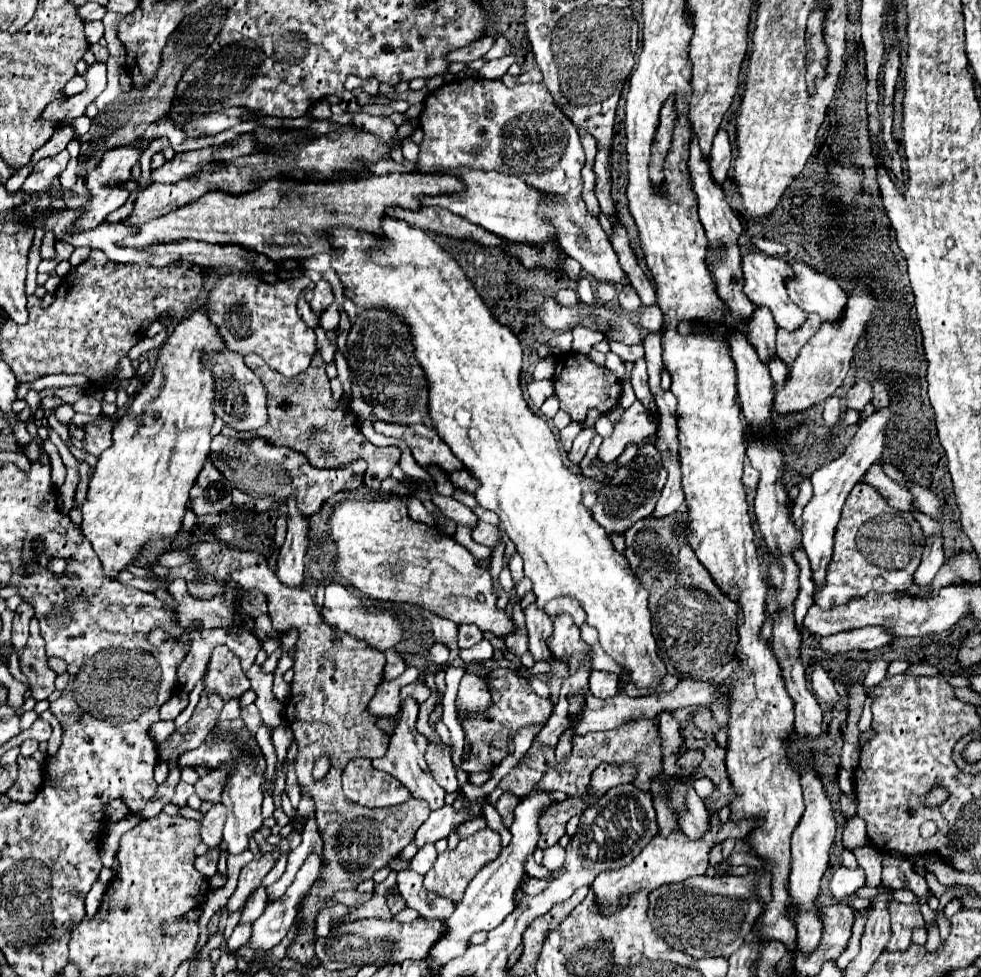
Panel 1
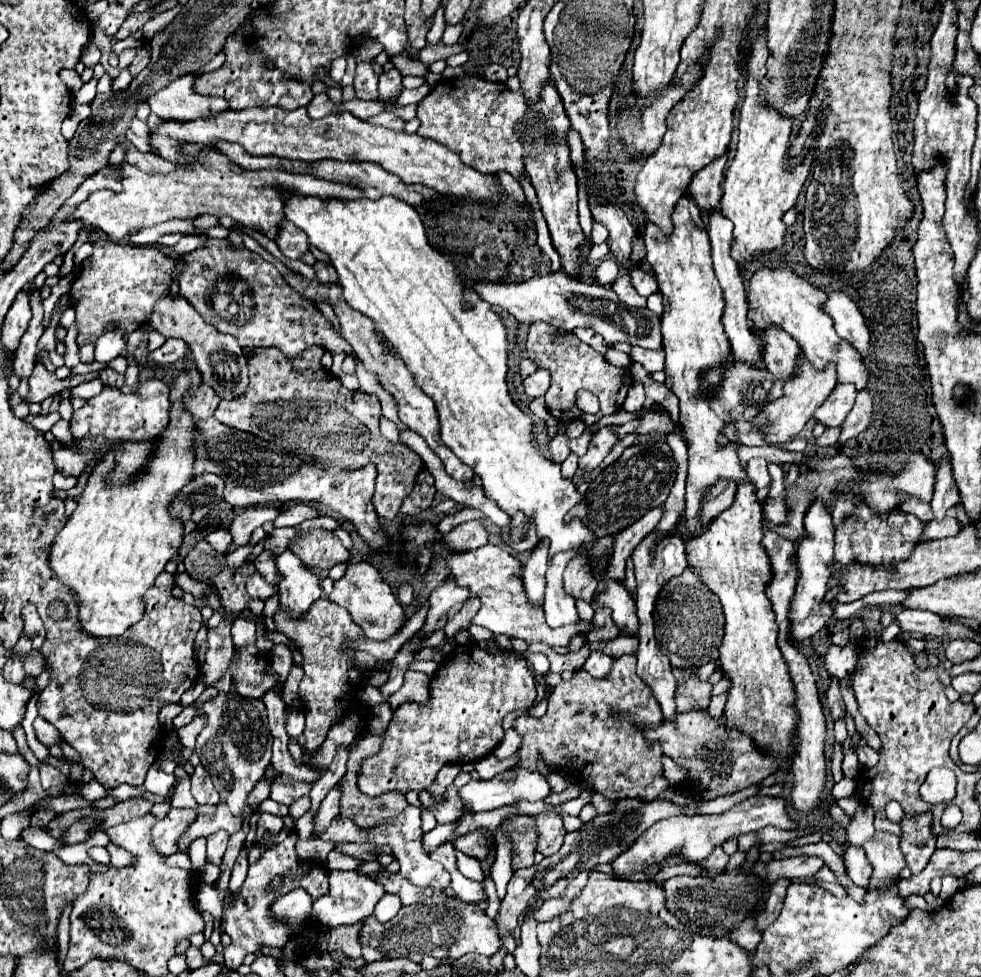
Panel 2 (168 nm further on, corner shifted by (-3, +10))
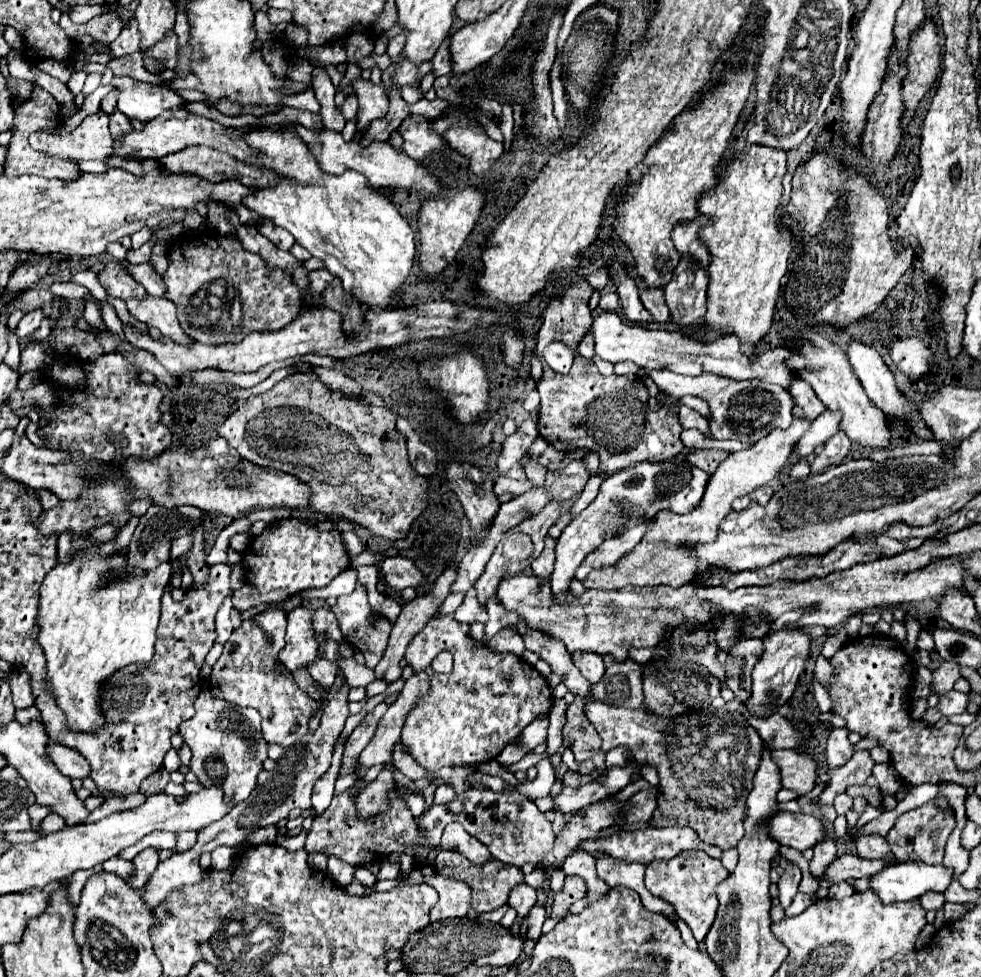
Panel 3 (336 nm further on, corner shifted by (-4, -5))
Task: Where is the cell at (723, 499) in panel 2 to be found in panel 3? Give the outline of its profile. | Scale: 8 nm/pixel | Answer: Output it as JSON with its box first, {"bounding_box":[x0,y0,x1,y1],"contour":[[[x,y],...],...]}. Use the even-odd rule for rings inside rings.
{"bounding_box":[585,418,811,590],"contour":[[[793,418],[791,426],[787,430],[773,430],[759,442],[755,442],[751,448],[731,452],[715,470],[715,474],[709,478],[707,490],[691,512],[687,514],[675,514],[675,512],[657,512],[657,516],[651,520],[647,526],[647,532],[643,540],[623,556],[615,566],[591,572],[589,580],[585,586],[589,588],[607,588],[607,590],[621,590],[625,586],[655,586],[655,584],[665,584],[671,588],[679,588],[687,582],[691,582],[699,570],[699,560],[691,556],[691,548],[683,548],[683,542],[693,542],[693,544],[711,544],[715,542],[715,536],[719,534],[719,524],[723,516],[727,516],[733,508],[733,500],[747,496],[749,492],[769,484],[789,462],[789,456],[799,442],[799,438],[811,428],[811,420],[801,420]]]}

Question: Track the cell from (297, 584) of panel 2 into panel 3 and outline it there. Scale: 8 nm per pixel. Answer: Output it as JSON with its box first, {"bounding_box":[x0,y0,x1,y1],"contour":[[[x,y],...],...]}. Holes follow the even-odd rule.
{"bounding_box":[279,606,319,672],"contour":[[[297,606],[287,614],[289,624],[285,634],[285,648],[279,652],[279,660],[289,672],[305,668],[317,660],[319,646],[315,642],[315,630],[311,626],[311,612],[315,612],[311,606]]]}

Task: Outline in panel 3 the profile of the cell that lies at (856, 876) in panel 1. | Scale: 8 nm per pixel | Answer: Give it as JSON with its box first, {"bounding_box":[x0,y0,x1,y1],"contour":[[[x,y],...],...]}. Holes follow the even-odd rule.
{"bounding_box":[869,862,953,904],"contour":[[[905,862],[887,866],[883,872],[869,876],[869,886],[883,904],[903,902],[919,898],[929,890],[945,892],[951,884],[951,874],[953,872],[941,864],[929,866],[923,862]]]}

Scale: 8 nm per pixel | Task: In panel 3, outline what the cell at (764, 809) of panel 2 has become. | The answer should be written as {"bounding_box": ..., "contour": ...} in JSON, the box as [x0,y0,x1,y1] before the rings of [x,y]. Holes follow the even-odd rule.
{"bounding_box":[765,812,827,850],"contour":[[[777,812],[765,822],[771,838],[783,846],[807,850],[813,848],[827,834],[823,824],[811,814],[793,814],[793,812]]]}

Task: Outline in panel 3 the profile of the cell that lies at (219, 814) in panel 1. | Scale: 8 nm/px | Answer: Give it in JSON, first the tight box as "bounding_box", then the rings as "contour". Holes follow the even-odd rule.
{"bounding_box":[129,848,159,888],"contour":[[[145,848],[141,850],[135,858],[133,858],[133,864],[135,864],[135,878],[129,880],[129,884],[133,888],[141,888],[143,884],[147,884],[147,880],[151,878],[151,874],[155,872],[155,868],[159,866],[159,854],[157,854],[157,848]]]}

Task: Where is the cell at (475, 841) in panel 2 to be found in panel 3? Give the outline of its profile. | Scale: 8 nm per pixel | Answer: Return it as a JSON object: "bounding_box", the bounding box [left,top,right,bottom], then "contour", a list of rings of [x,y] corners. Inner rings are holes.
{"bounding_box":[398,868,471,922],"contour":[[[415,868],[407,877],[398,877],[403,885],[431,884],[439,892],[439,902],[431,908],[431,922],[441,918],[461,918],[467,916],[471,908],[471,886],[463,884],[463,880],[455,880],[443,874],[423,875]]]}

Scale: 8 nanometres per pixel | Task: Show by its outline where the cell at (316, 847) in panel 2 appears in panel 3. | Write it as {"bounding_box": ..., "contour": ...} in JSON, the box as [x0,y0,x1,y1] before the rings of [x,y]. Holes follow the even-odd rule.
{"bounding_box":[354,866,377,887],"contour":[[[358,866],[355,868],[354,877],[357,879],[361,884],[366,887],[371,887],[377,881],[376,876],[374,876],[368,869],[364,866]]]}

